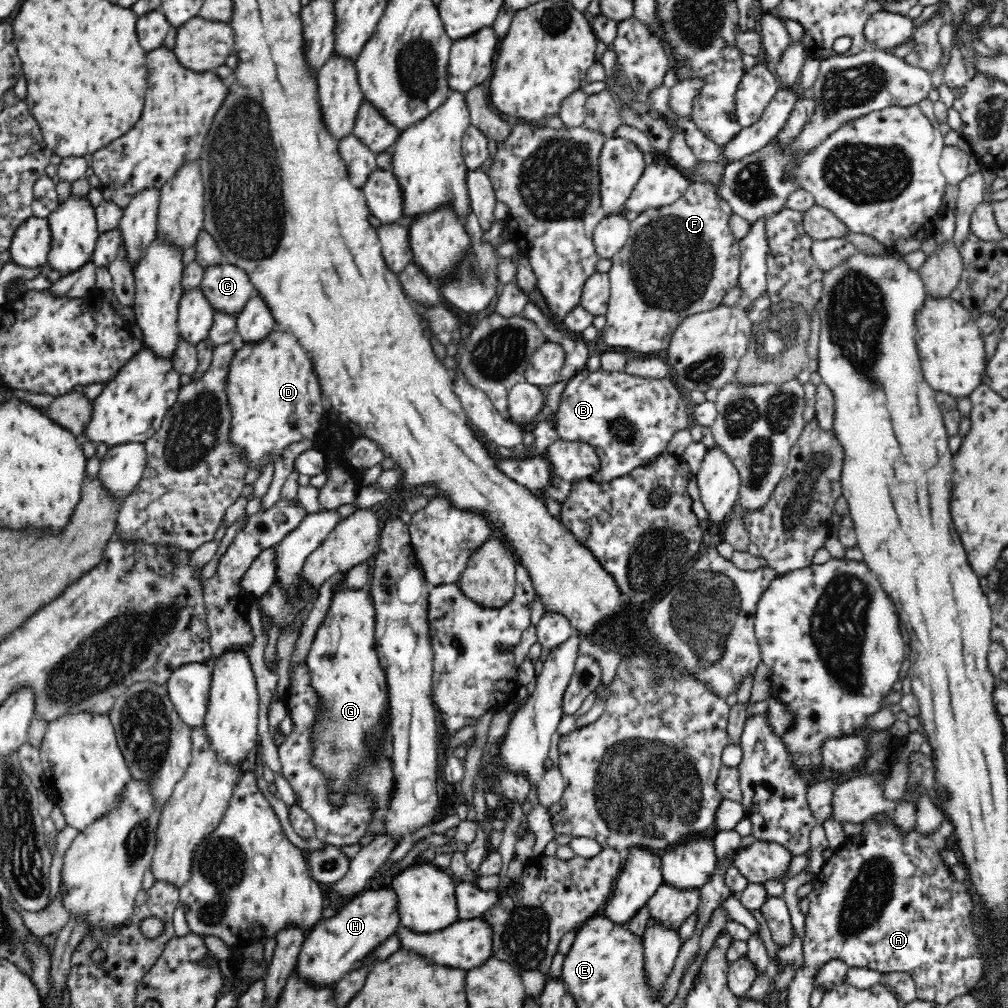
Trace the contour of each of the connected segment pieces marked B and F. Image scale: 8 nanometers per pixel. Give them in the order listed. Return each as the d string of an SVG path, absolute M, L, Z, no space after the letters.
M584 366L579 373L576 372L568 379L560 398L559 408L554 415L557 436L573 443L588 443L596 449L600 457L600 472L592 476L592 482L599 484L626 476L635 468L650 464L665 452L667 444L676 432L690 428L693 423L688 404L672 375L654 378L624 370L606 371L602 368L590 372Z
M697 181L692 182L676 202L658 208L648 207L642 212L630 216L630 236L623 247L610 258L612 264L608 275L611 283L611 294L605 314L606 324L602 329L602 338L609 349L632 350L632 352L641 352L642 354L658 353L660 350L668 349L674 331L683 323L684 319L699 312L712 310L722 304L728 290L739 284L741 250L739 240L735 238L730 228L732 214L733 210L730 203L720 195L720 184L714 185L709 181Z

